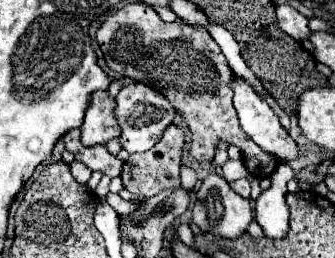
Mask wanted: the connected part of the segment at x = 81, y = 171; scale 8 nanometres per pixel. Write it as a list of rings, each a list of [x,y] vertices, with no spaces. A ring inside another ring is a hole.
[[[74,161],[74,163],[70,165],[70,171],[72,171],[74,179],[80,181],[80,183],[88,183],[88,179],[90,179],[90,175],[92,175],[92,171],[90,171],[84,163],[80,163],[80,161]]]

